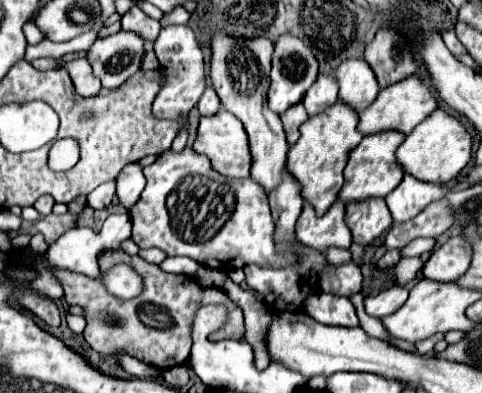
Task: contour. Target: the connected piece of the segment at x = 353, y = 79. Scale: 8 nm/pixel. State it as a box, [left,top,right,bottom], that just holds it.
[333,59,379,113]

